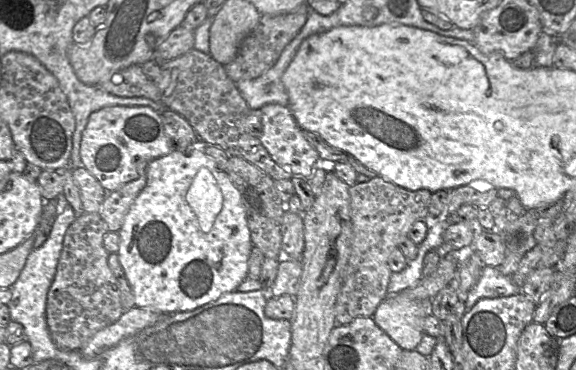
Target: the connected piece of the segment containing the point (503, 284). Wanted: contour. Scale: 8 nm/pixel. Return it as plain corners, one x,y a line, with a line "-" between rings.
484,266
477,283
458,301
463,300
469,311
480,299
508,297
520,292
521,288
513,282
512,276
503,275
496,267

